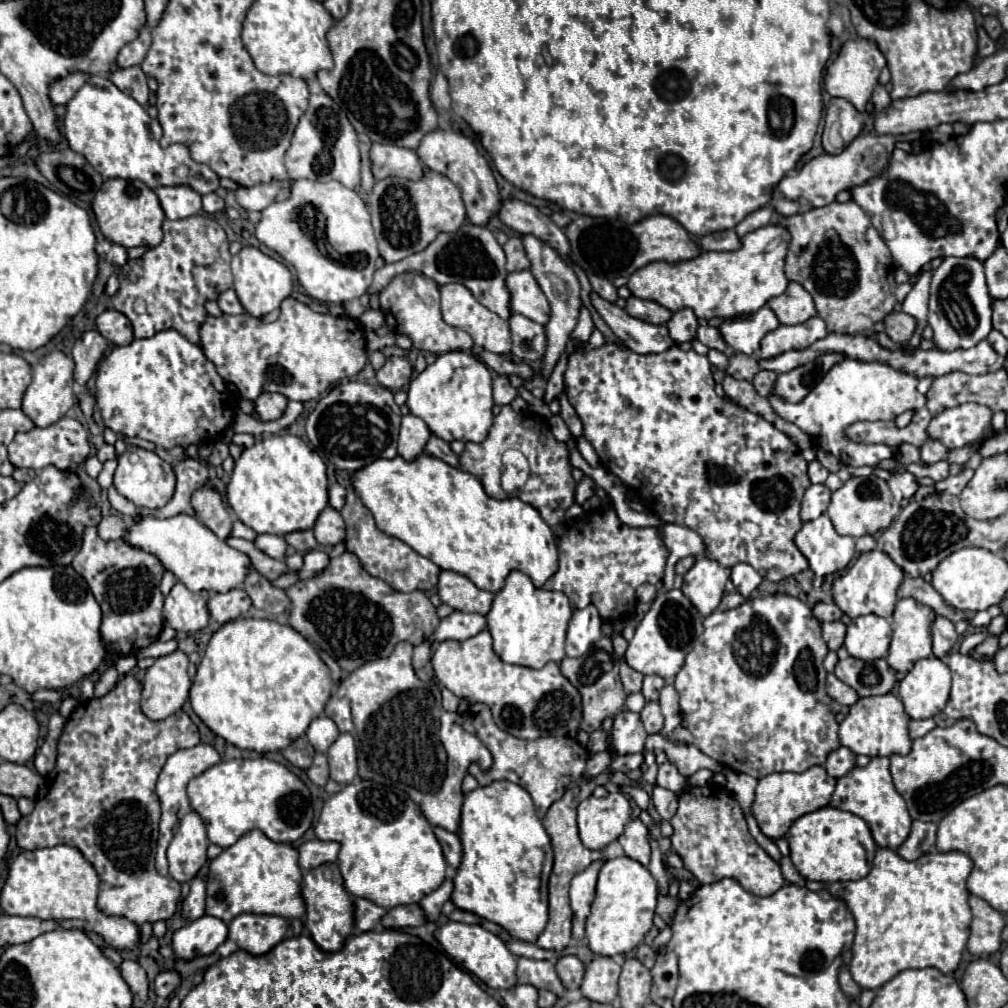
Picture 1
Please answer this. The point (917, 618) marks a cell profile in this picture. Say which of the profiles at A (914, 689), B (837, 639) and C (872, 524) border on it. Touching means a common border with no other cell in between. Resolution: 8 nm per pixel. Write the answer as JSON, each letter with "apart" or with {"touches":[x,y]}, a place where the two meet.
{"A":{"touches":[916,661]},"B":"apart","C":"apart"}

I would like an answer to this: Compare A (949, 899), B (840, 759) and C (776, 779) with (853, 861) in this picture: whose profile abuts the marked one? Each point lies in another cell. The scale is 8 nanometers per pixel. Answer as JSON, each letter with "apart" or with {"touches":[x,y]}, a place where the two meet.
{"A":{"touches":[859,878]},"B":"apart","C":{"touches":[802,816]}}

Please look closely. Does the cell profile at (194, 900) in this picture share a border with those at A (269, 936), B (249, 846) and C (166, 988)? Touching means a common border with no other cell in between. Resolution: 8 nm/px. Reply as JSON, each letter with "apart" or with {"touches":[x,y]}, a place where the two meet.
{"A":"apart","B":{"touches":[205,895]},"C":"apart"}

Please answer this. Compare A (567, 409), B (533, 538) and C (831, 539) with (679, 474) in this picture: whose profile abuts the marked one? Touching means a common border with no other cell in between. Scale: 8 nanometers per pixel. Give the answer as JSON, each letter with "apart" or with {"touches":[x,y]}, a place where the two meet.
{"A":{"touches":[576,412]},"B":"apart","C":{"touches":[798,547]}}

